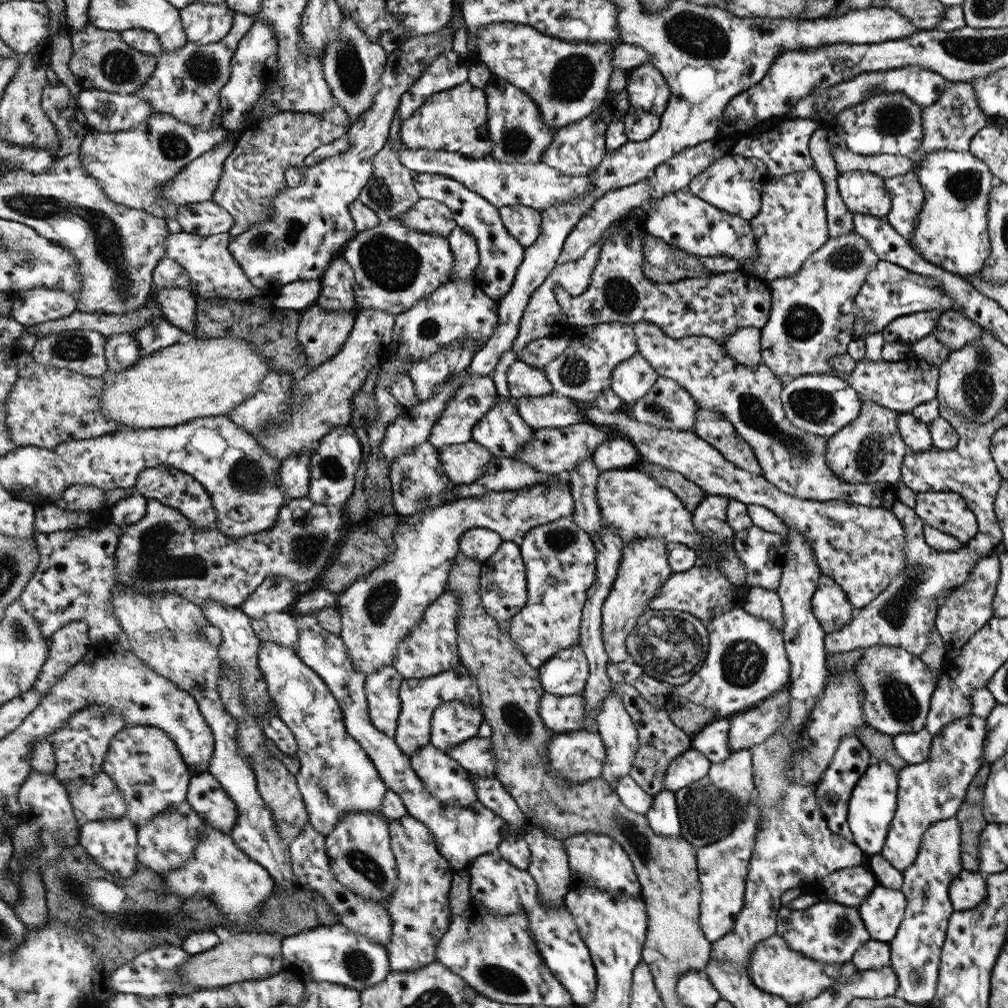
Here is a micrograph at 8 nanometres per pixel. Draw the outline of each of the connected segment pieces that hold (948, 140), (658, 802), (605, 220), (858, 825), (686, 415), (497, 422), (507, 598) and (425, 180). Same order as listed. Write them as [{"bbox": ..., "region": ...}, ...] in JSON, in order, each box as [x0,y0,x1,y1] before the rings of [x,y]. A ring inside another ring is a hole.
[{"bbox":[909,82,988,169],"region":[[[952,82],[934,104],[922,108],[923,138],[920,146],[909,157],[916,169],[928,152],[937,150],[968,151],[974,136],[988,124],[988,116],[979,106],[975,90],[969,82]]]},{"bbox":[645,790,682,837],"region":[[[662,790],[655,795],[645,814],[656,834],[664,837],[682,835],[682,816],[674,790]]]},{"bbox":[557,178,651,264],"region":[[[647,178],[636,184],[622,187],[604,194],[592,205],[592,210],[588,210],[588,214],[584,214],[580,221],[575,224],[575,228],[571,230],[564,241],[563,250],[560,253],[557,264],[564,264],[570,261],[577,261],[584,256],[591,246],[600,241],[611,229],[611,225],[618,222],[628,215],[633,209],[639,207],[644,201],[651,199],[650,187]]]},{"bbox":[849,761,899,856],"region":[[[873,761],[851,792],[849,806],[853,842],[870,856],[880,854],[886,844],[888,829],[891,828],[891,822],[895,818],[898,805],[898,774],[899,770],[894,769],[889,762]]]},{"bbox":[632,376,699,431],"region":[[[660,376],[652,388],[634,401],[632,419],[658,429],[694,431],[699,406],[675,379]]]},{"bbox":[472,394,533,458],"region":[[[498,394],[495,404],[496,406],[472,430],[472,441],[484,446],[493,457],[514,458],[524,449],[526,443],[530,443],[533,429],[519,415],[517,406],[512,406],[512,402],[506,397]]]},{"bbox":[479,541,527,621],"region":[[[504,541],[496,554],[482,563],[482,576],[479,583],[482,587],[484,610],[496,620],[510,621],[522,610],[527,601],[527,578],[523,554],[519,542]]]},{"bbox":[414,173,526,302],"region":[[[414,173],[415,189],[421,198],[436,199],[451,208],[455,221],[460,228],[476,239],[479,252],[479,265],[474,271],[478,287],[497,302],[502,300],[514,284],[519,266],[526,256],[526,247],[504,226],[499,208],[492,206],[483,195],[476,194],[457,180],[446,176],[428,173]]]}]

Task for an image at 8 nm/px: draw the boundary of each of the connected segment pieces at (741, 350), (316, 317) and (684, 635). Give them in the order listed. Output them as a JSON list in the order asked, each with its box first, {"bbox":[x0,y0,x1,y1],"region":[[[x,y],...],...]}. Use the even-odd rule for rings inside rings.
[{"bbox":[721,327,762,366],"region":[[[744,327],[735,330],[721,343],[723,350],[736,362],[746,366],[754,366],[761,362],[762,330],[754,327]]]},{"bbox":[297,304,355,366],"region":[[[314,304],[301,312],[297,339],[307,354],[307,366],[320,366],[339,353],[355,324],[352,311],[329,311]]]},{"bbox":[627,610,710,685],"region":[[[647,610],[627,638],[631,661],[639,664],[646,674],[667,681],[669,685],[683,685],[703,668],[708,649],[710,632],[706,623],[693,614],[679,610]]]}]

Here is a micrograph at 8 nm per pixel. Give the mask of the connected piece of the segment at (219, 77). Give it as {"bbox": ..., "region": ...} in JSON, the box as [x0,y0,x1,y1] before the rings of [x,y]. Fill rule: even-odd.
{"bbox":[135,13,255,129],"region":[[[234,13],[234,24],[222,40],[207,45],[187,41],[182,48],[162,52],[158,56],[158,68],[135,94],[146,99],[157,112],[174,115],[180,122],[213,129],[222,127],[219,93],[231,79],[235,50],[255,19],[252,15]]]}

